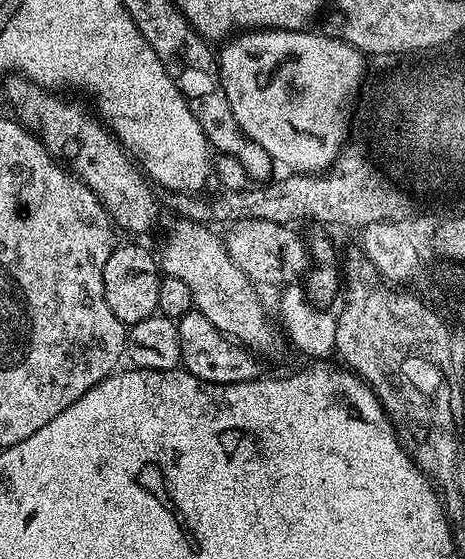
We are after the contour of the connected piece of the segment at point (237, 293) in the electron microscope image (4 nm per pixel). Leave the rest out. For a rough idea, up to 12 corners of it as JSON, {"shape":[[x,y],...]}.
{"shape":[[177,221],[158,265],[214,329],[257,356],[286,346],[257,283],[203,222]]}

